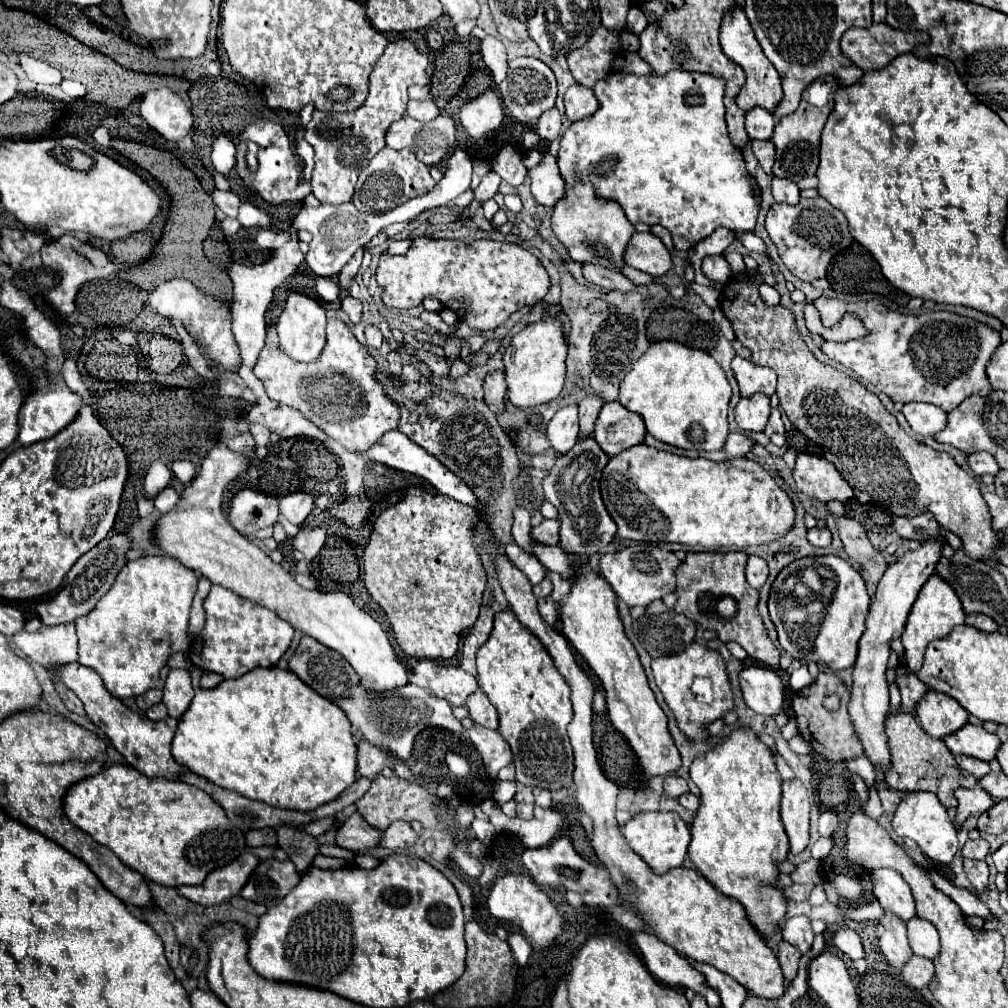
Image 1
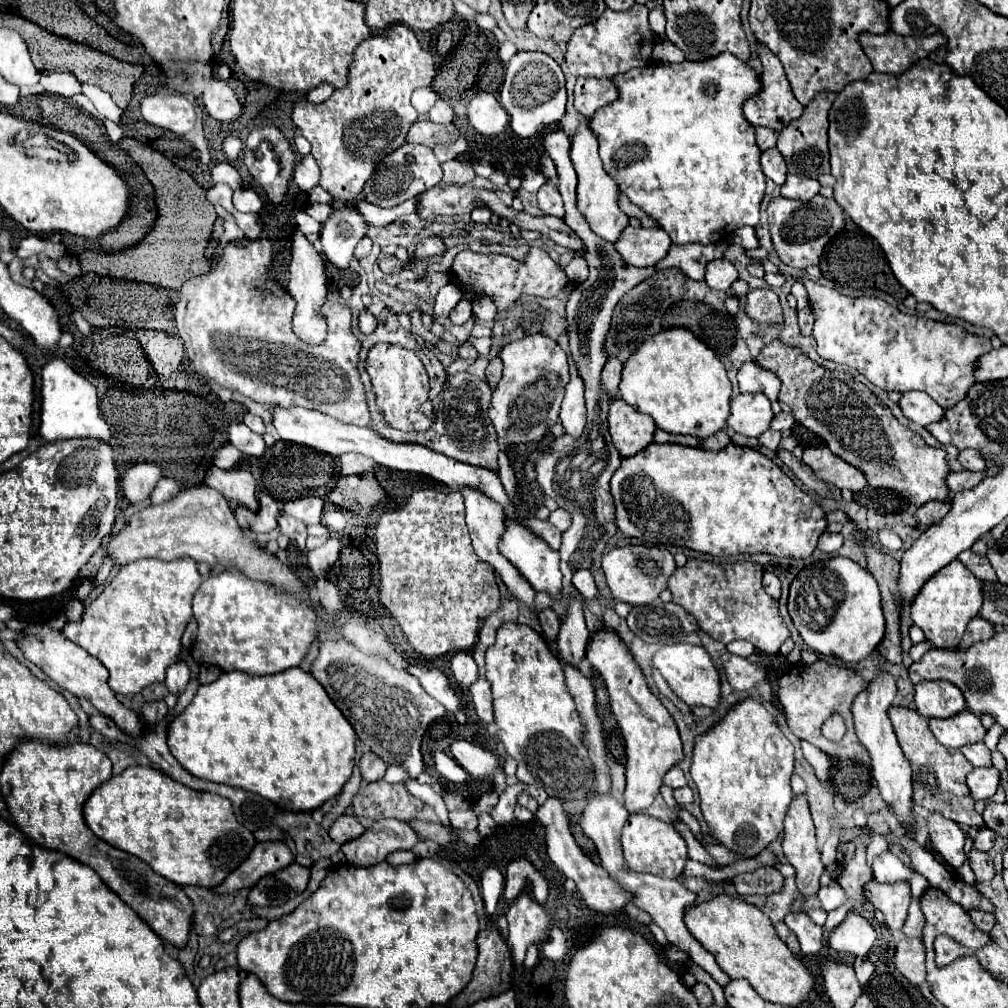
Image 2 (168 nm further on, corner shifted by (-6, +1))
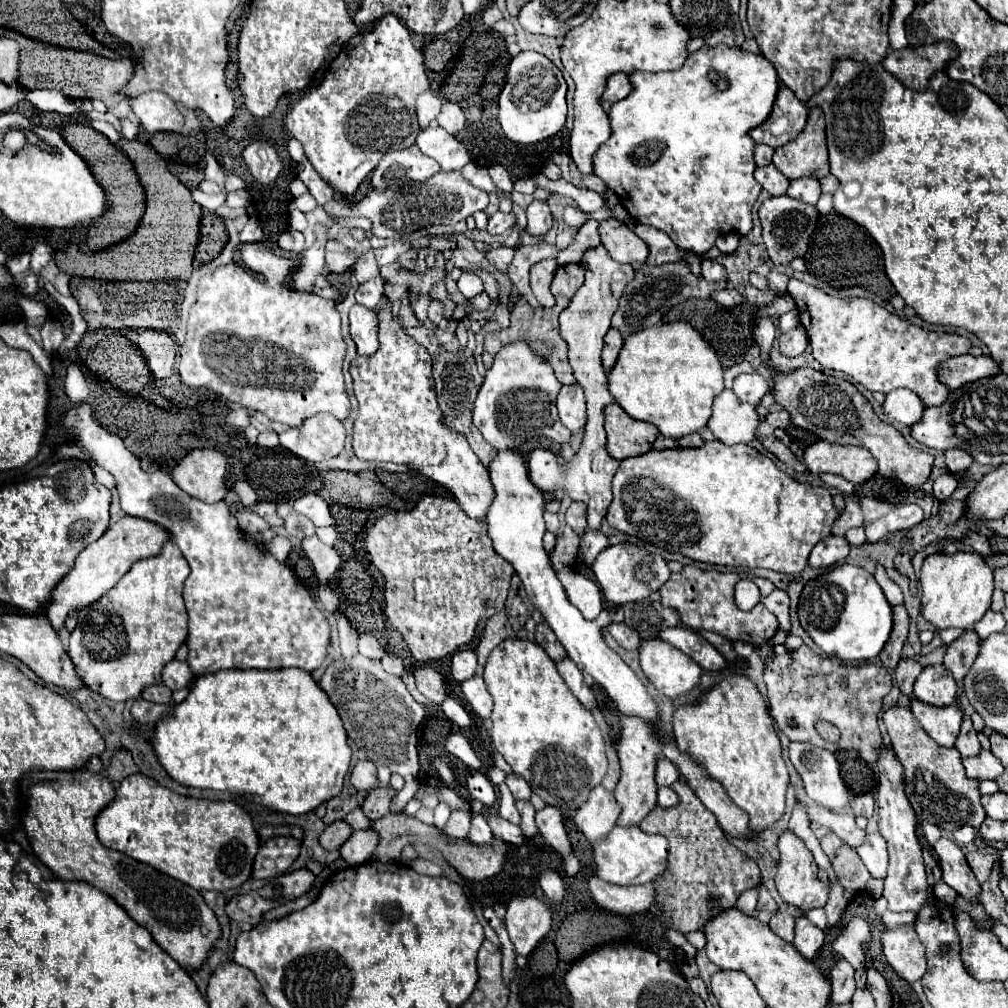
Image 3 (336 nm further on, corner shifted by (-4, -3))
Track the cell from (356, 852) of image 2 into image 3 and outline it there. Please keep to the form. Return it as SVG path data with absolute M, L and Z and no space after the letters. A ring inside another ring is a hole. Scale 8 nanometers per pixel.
M369 829L365 831L355 831L345 843L343 847L339 849L341 851L341 857L351 865L361 865L361 863L367 863L373 855L377 847L377 835Z

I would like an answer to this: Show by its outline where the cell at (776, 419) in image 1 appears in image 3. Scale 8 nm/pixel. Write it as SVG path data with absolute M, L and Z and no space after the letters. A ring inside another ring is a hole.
M781 409L781 411L771 411L765 421L767 421L769 425L773 425L773 427L787 427L787 425L789 425L789 413L787 413L785 409Z

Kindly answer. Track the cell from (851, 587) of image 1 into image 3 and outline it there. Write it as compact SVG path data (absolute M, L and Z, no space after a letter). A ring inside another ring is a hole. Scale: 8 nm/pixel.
M845 563L805 585L801 601L799 601L799 621L803 629L811 635L811 639L823 649L825 655L837 657L841 661L869 661L881 653L885 641L889 639L889 633L893 627L893 611L881 587L877 585L875 577L863 567Z

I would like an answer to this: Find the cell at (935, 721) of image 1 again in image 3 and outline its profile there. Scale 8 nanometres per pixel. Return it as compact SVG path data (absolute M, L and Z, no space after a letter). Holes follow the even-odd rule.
M945 665L923 667L919 677L915 679L913 697L923 703L935 707L947 707L955 703L955 695L957 695L957 685Z

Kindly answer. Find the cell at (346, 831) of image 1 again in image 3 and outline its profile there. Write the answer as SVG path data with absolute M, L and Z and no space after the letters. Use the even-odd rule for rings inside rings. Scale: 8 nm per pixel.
M335 821L323 829L323 833L319 835L319 845L327 851L335 851L349 839L351 833L353 833L353 829L349 823Z

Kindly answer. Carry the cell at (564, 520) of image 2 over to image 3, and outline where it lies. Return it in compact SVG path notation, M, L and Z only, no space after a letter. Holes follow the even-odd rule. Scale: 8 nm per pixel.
M573 501L571 507L569 507L567 513L565 513L567 525L571 525L577 535L581 535L581 533L585 531L585 527L587 527L587 513L585 513L585 511L587 511L587 505L585 505L585 503Z

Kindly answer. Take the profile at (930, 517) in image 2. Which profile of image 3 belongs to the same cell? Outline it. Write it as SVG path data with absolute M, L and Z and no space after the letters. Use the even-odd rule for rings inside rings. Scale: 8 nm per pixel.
M949 499L945 503L941 503L941 509L939 509L939 515L945 523L955 523L959 521L961 517L965 517L967 513L967 507L965 507L965 501L957 501L957 499Z

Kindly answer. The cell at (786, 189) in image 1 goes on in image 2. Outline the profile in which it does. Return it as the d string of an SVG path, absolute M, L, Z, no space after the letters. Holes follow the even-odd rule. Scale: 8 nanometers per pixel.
M789 175L787 181L781 185L781 195L789 197L789 199L809 201L817 193L819 193L819 183L815 179L809 179L809 177Z

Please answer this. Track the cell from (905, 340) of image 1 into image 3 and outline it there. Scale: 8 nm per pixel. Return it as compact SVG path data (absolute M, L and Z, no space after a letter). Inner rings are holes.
M789 279L787 293L793 297L795 305L799 309L799 319L809 335L811 341L811 353L813 357L827 369L835 369L841 373L851 375L857 383L861 383L869 391L881 391L889 393L897 387L911 389L919 395L919 399L927 405L939 405L947 397L947 389L937 381L937 365L949 357L963 355L969 351L971 343L967 337L961 335L949 335L949 333L937 333L937 331L923 331L921 327L897 317L895 313L879 307L871 299L837 299L827 293L823 293L817 287L811 287L799 279Z

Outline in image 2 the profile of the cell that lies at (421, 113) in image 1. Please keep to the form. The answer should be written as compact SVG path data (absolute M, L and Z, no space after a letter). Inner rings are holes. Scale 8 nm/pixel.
M437 99L437 103L431 107L431 111L429 111L429 119L433 121L433 123L449 123L451 119L453 119L453 109L451 109L451 105L449 103L445 103L445 101L441 101L441 99Z

